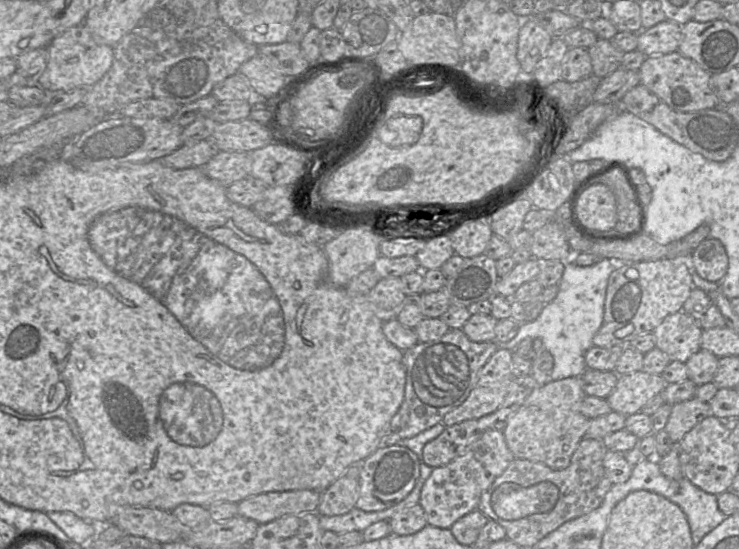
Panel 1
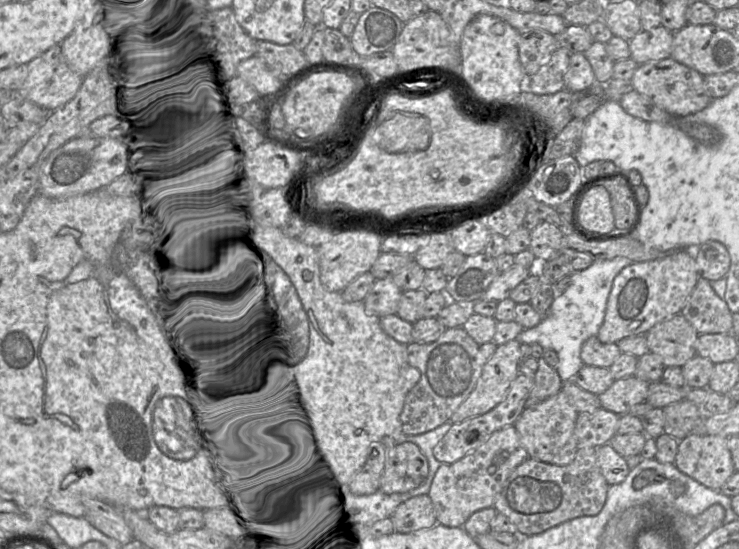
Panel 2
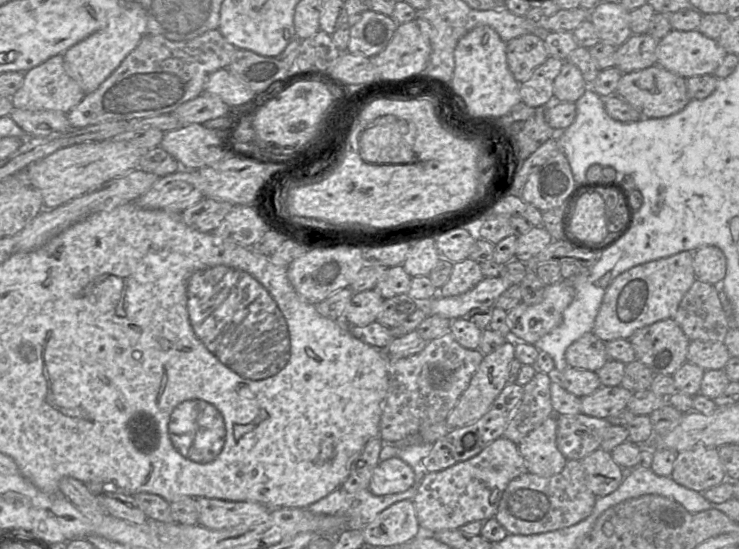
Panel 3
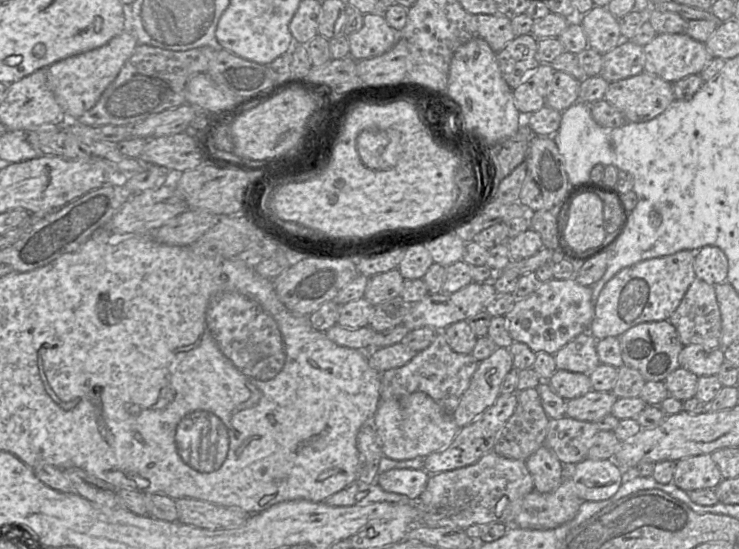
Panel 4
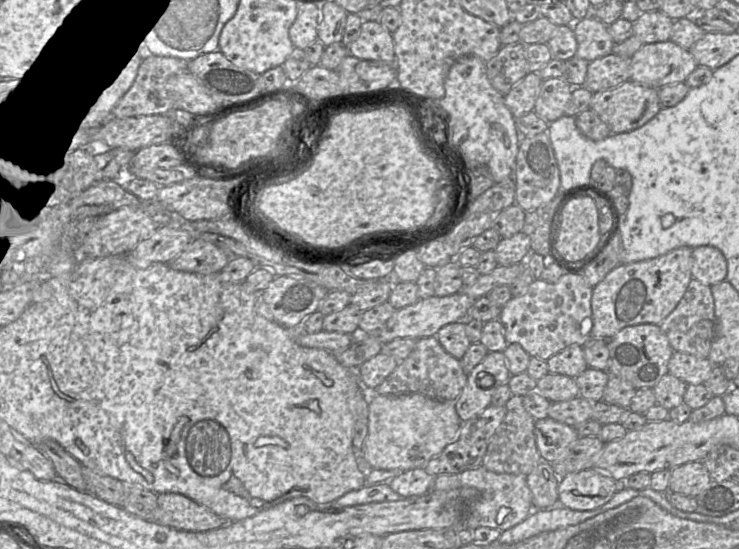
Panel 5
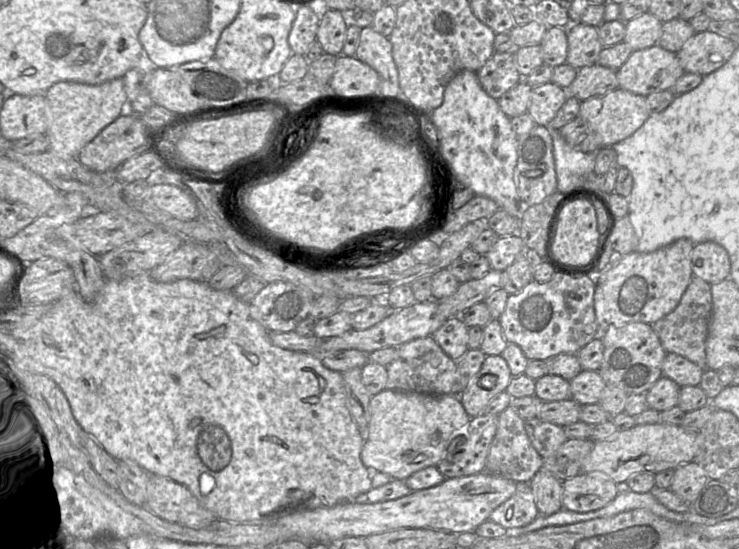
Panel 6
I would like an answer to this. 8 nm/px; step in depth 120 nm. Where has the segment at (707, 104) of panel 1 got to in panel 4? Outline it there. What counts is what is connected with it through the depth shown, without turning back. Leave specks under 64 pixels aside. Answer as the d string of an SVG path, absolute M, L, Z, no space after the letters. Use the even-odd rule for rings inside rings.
M645 71L609 83L604 99L616 107L627 122L649 121L674 100L672 83Z

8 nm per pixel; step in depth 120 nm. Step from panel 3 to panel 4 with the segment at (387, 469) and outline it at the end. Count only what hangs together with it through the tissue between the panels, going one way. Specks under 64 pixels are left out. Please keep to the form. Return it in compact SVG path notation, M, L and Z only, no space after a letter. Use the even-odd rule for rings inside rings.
M394 468L378 475L375 483L387 492L418 500L428 479L429 474L423 469Z

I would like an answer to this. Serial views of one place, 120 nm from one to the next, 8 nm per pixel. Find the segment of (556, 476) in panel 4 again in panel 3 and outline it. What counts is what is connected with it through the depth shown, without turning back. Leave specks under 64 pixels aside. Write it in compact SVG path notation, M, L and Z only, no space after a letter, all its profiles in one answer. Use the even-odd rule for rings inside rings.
M553 413L518 444L528 472L548 477L560 473L567 459L556 444L557 415Z

